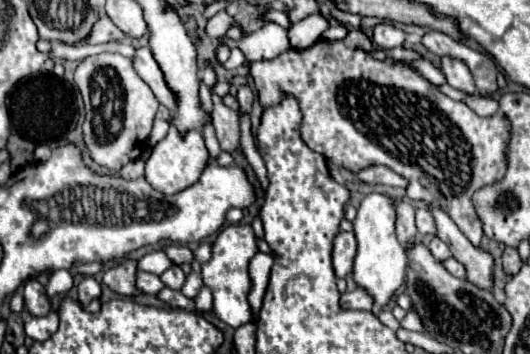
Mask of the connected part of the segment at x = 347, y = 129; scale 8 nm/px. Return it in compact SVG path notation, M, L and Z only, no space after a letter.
M352 29L340 41L318 41L304 51L290 49L272 61L256 61L250 65L250 75L258 91L258 101L266 109L292 95L302 111L300 137L312 151L322 153L332 165L344 167L352 173L372 165L390 167L408 181L406 195L410 199L420 199L444 209L470 243L478 247L482 239L482 223L476 217L472 195L476 189L502 179L506 173L506 149L512 133L508 117L502 113L480 117L466 103L440 93L436 85L422 79L414 69L394 63L392 59L372 59L372 49L372 41L360 29Z

